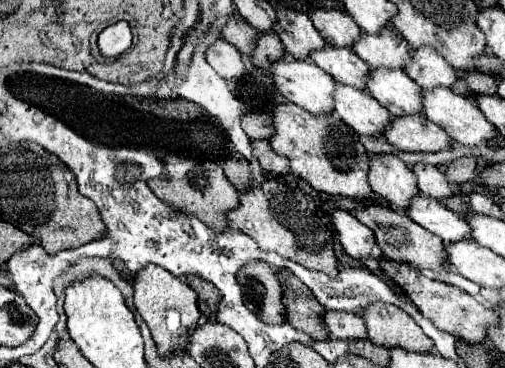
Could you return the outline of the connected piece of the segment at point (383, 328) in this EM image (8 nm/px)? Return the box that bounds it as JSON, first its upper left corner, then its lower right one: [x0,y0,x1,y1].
[361,305,433,351]

